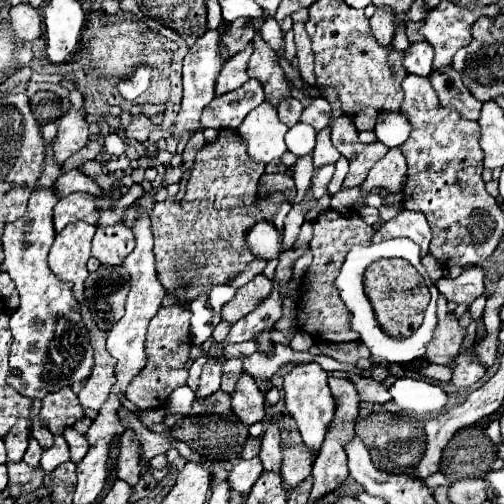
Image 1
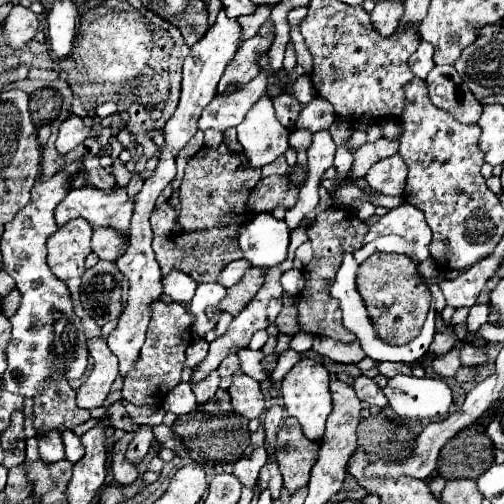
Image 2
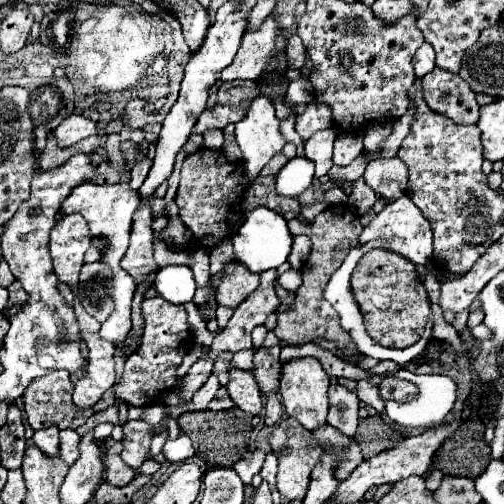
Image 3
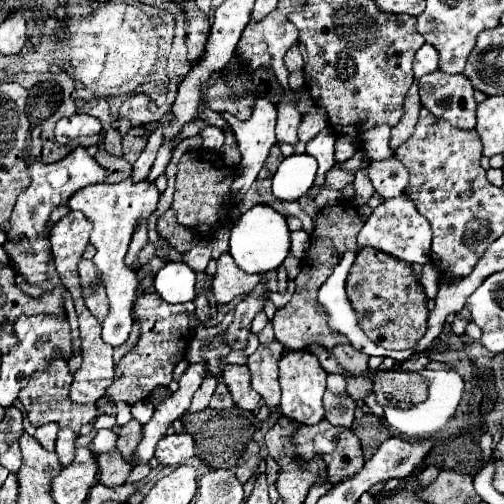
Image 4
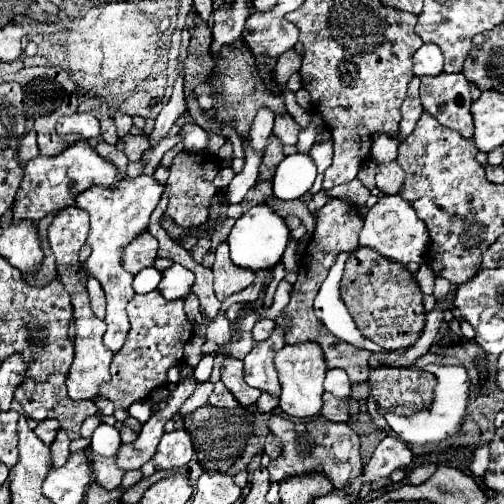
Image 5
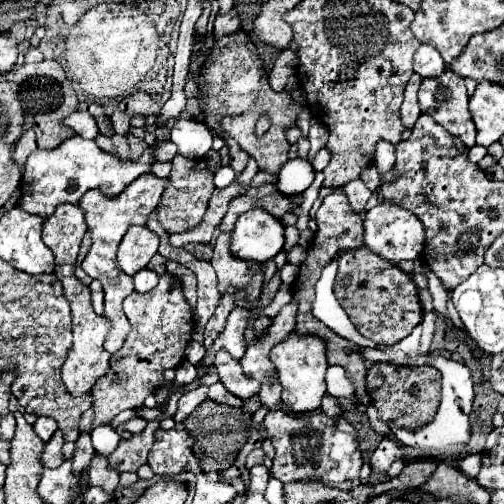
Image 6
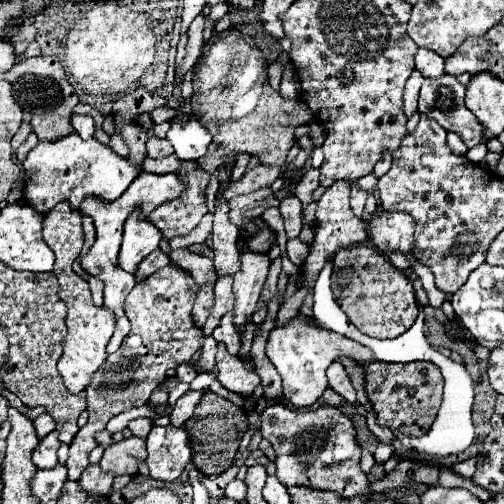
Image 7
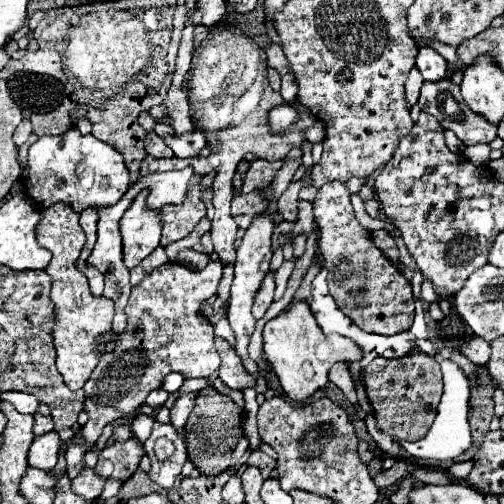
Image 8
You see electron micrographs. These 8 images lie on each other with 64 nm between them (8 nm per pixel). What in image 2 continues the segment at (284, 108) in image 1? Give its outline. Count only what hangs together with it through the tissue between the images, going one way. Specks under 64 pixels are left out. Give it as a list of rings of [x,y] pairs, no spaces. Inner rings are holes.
[[[280,94],[274,98],[274,108],[276,108],[276,118],[280,120],[280,124],[284,124],[286,128],[292,128],[300,112],[298,100],[292,98],[290,94]]]

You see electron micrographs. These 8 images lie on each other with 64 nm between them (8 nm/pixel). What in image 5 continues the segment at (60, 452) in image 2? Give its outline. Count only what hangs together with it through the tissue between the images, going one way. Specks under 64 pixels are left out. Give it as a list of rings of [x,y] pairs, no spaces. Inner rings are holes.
[[[42,420],[42,422],[38,422],[38,426],[34,428],[36,436],[38,436],[40,440],[44,440],[46,444],[50,444],[50,442],[54,440],[54,436],[56,436],[56,430],[58,430],[58,426],[56,426],[56,420]]]

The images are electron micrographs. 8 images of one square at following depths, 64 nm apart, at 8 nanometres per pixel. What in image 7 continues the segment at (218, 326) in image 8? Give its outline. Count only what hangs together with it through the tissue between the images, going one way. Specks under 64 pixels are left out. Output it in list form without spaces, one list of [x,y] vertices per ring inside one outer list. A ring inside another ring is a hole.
[[[230,312],[230,314],[226,314],[226,316],[222,316],[222,320],[220,320],[220,328],[216,328],[212,336],[214,336],[214,340],[216,340],[216,342],[224,342],[230,354],[238,354],[238,350],[240,350],[240,346],[242,346],[242,342],[240,342],[240,336],[238,336],[236,328],[234,328],[232,312]]]

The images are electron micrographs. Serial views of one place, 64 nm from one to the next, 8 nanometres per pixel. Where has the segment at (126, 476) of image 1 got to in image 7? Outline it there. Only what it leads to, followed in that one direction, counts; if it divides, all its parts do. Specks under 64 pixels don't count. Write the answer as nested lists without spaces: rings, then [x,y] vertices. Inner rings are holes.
[[[88,466],[82,472],[78,484],[80,484],[80,490],[84,490],[88,494],[88,498],[96,500],[96,498],[102,498],[102,496],[106,496],[110,492],[112,480],[114,480],[114,476],[112,474],[104,474],[100,470],[100,466]]]

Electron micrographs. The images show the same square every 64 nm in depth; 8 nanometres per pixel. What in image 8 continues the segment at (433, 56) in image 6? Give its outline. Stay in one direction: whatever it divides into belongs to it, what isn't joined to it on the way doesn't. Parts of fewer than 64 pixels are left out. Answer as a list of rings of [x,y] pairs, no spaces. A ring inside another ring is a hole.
[[[432,48],[418,50],[416,66],[420,68],[424,80],[428,80],[428,82],[440,82],[448,76],[448,62]]]

